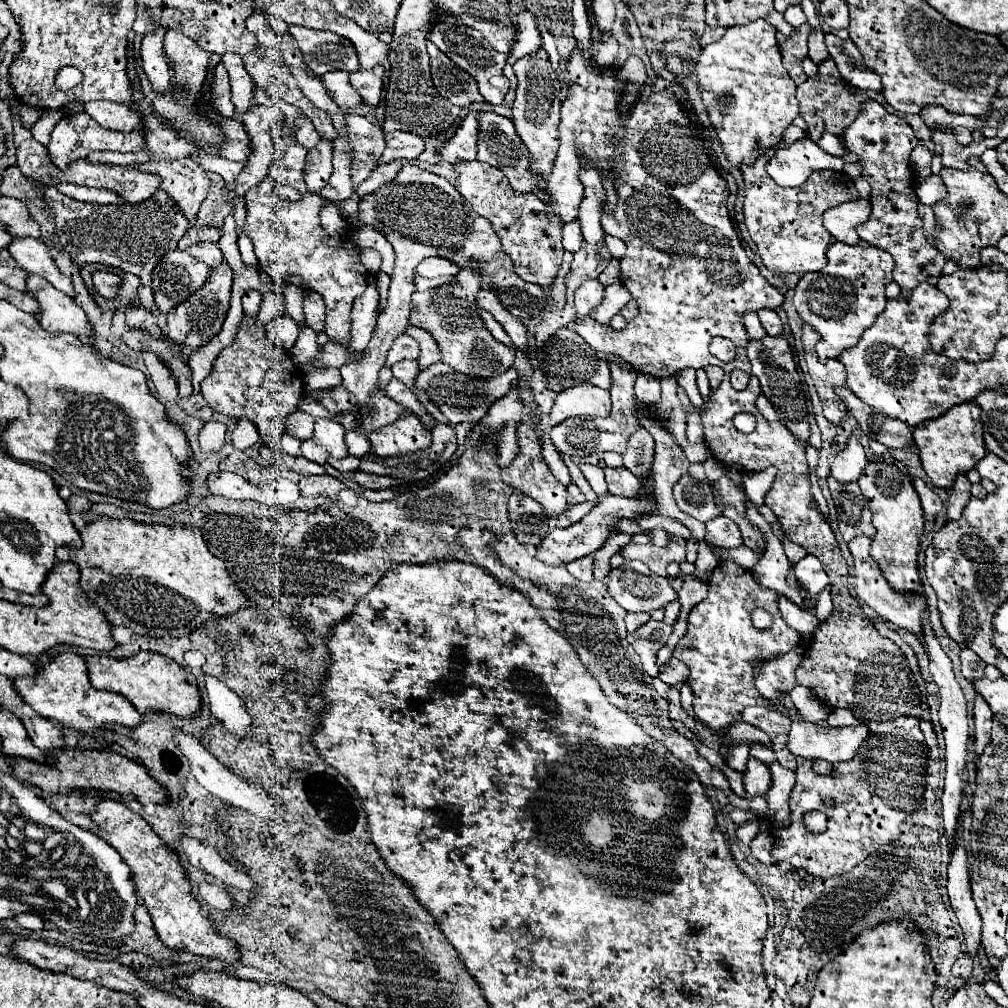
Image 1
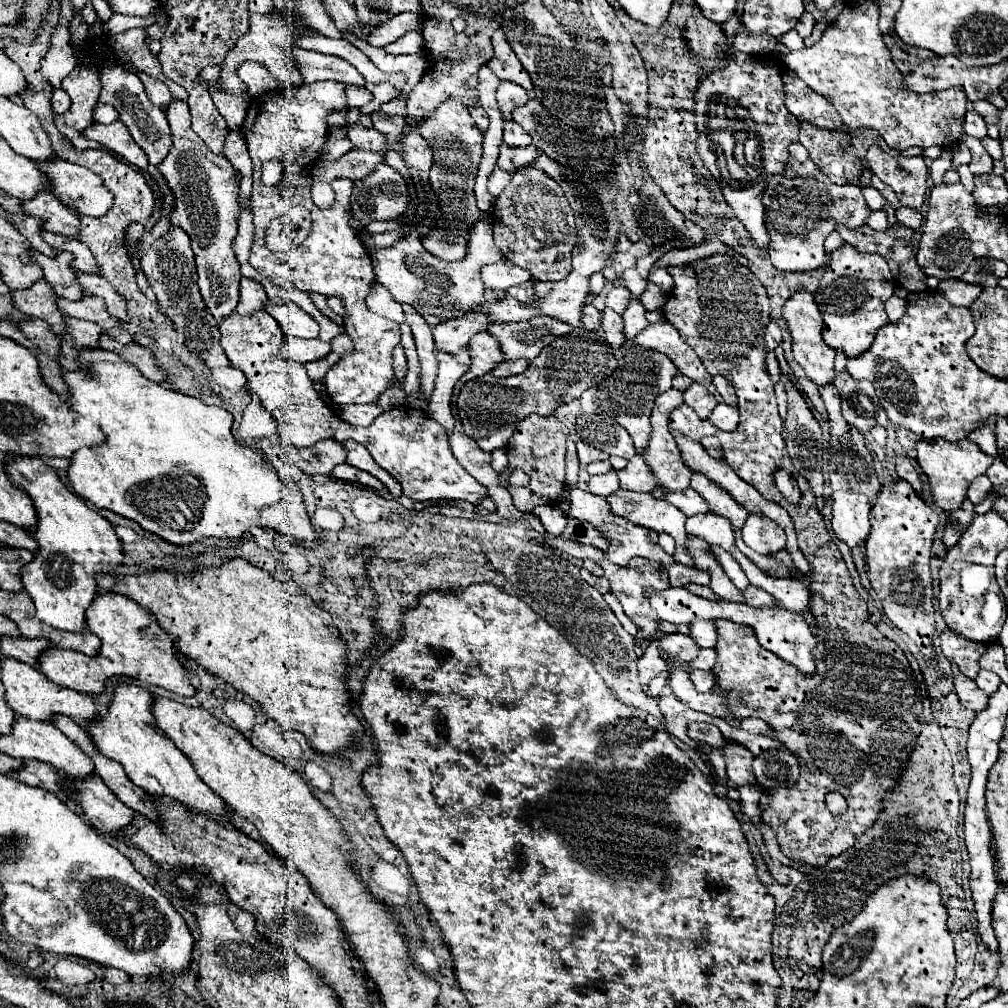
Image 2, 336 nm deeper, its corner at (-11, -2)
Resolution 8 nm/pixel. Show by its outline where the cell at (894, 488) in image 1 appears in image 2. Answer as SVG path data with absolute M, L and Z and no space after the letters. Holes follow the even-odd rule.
M896 480L880 490L870 510L872 532L866 542L868 578L878 594L884 614L898 626L910 640L916 642L920 652L932 660L934 652L934 606L932 606L932 576L930 556L938 528L938 514L914 492L908 482Z

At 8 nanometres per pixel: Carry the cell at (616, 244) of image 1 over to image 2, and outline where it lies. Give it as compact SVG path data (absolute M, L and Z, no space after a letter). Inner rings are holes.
M634 268L624 270L624 272L622 272L622 278L624 278L626 286L630 288L632 296L640 296L640 294L644 292L644 288L646 288L646 280L644 280L644 278L634 270Z

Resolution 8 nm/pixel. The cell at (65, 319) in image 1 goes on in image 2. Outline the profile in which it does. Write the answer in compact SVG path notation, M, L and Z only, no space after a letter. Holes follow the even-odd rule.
M102 334L100 336L100 342L98 342L100 348L104 350L112 350L116 352L122 360L126 360L128 364L136 366L146 378L150 378L152 382L162 382L166 380L166 372L160 370L156 366L156 360L152 358L152 352L136 342L130 342L130 344L120 344L116 340L112 340L108 334Z

